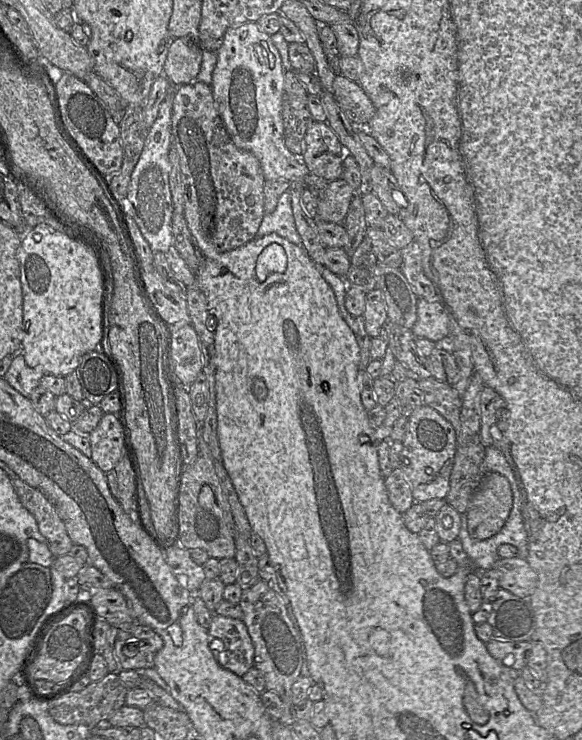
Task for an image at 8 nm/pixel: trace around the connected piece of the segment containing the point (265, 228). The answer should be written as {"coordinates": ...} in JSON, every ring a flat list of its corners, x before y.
{"coordinates":[[289,191,279,197,276,209,272,213,264,214,255,239,270,233,275,233,295,245,302,246,301,237,295,226]]}

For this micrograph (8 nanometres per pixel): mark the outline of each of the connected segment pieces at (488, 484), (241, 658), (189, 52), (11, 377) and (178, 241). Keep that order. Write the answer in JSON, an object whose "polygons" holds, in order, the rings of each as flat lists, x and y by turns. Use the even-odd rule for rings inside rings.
{"polygons":[[[489,472,473,494,465,512,471,538,486,540,505,525,513,506,508,480,497,472]],[[214,614,208,628,208,644,218,664,240,677,254,665,254,646,240,619]],[[174,38,164,64,164,74,173,87,195,81,202,65,202,48,196,38]],[[21,351,16,353,3,376,4,380,22,396,29,398,32,391,39,386,39,380,46,373,41,366,29,367]],[[173,212,172,236,174,247,176,247,190,271,196,274,205,257,188,229,184,213]]]}

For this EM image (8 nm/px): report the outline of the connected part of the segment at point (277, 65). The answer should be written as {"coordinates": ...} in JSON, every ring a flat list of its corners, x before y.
{"coordinates":[[247,22,226,30,217,52,211,88,216,108,232,142,237,148,252,153,258,159,265,181,302,181,308,189,323,189,328,182,314,175,303,160,293,155,285,146,282,120,284,82,285,69,280,53,271,36,262,31,257,22]]}

